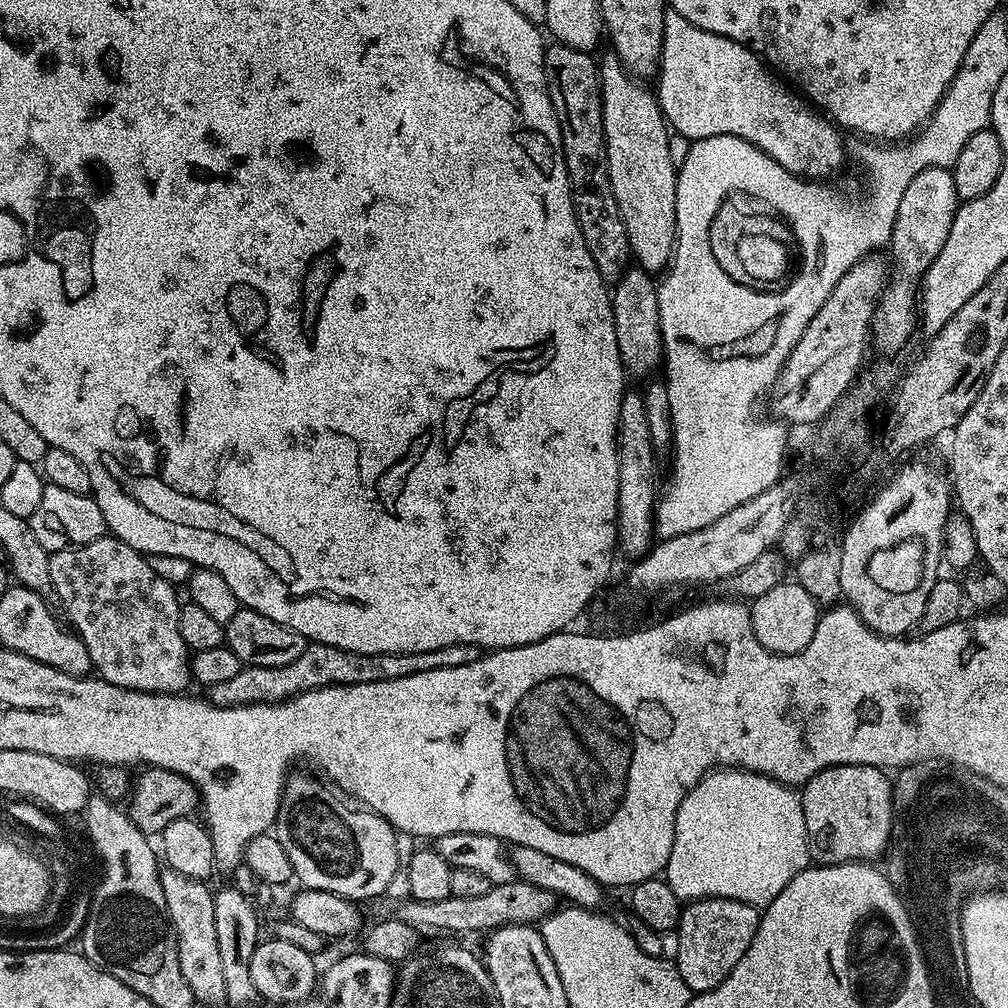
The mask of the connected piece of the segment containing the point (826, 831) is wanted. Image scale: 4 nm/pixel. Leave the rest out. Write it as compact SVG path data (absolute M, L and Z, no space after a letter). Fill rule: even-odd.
M839 764L823 768L803 785L800 805L804 811L808 851L813 861L824 866L844 866L849 862L872 862L888 847L892 820L893 781L879 768L869 764Z

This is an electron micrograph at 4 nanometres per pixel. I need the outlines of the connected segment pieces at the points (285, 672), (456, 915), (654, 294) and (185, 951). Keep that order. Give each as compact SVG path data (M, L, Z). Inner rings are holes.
M309 643L308 649L294 662L277 668L249 668L241 667L230 682L211 685L211 703L221 706L233 704L262 704L265 702L283 702L289 699L290 692L284 689L284 680L280 676L292 676L292 692L313 692L315 688L327 688L337 681L342 684L353 683L352 668L348 665L349 657L345 653L328 647L326 644Z
M523 879L510 883L493 885L486 894L475 898L458 898L451 895L446 899L433 901L405 901L399 908L399 919L418 928L432 926L452 932L495 931L505 924L536 924L543 921L556 907L557 895L553 892L532 885Z
M632 266L625 271L611 289L612 320L616 324L616 337L620 361L629 377L647 377L652 367L662 360L662 337L660 335L660 293L658 284L649 273L639 266Z
M171 870L161 871L160 874L168 920L176 938L176 953L182 978L186 978L186 986L190 986L201 1005L223 1005L226 1001L226 977L222 972L222 954L218 950L218 930L214 928L214 892L204 884L207 883L203 879Z

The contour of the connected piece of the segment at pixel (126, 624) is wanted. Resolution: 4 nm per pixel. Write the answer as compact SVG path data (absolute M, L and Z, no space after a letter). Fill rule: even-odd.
M105 534L89 544L51 553L50 578L54 582L59 607L64 607L67 623L86 646L99 679L108 680L120 688L133 688L136 692L183 693L187 689L184 687L190 684L190 649L180 633L181 601L176 600L177 589L150 566L145 567L145 572L116 568L116 555L125 548L126 545L115 536ZM96 596L108 596L104 608L96 608Z

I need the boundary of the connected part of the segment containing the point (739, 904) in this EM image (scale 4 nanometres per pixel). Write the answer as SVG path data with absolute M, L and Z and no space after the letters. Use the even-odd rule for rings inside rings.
M706 896L703 900L693 900L683 905L678 925L680 937L676 940L674 963L683 982L686 982L689 993L699 994L717 988L730 975L732 968L738 966L742 954L746 954L746 950L756 933L753 928L746 928L746 926L740 930L714 930L710 926L710 934L704 934L704 928L698 930L698 926L692 926L692 920L760 920L761 915L761 909L757 905L748 904L745 900L731 900L725 896Z

